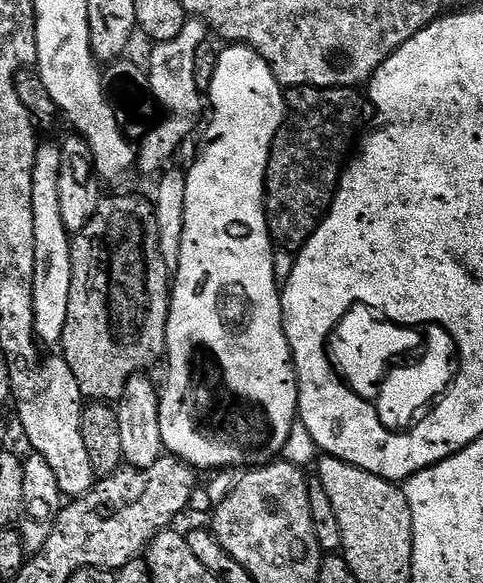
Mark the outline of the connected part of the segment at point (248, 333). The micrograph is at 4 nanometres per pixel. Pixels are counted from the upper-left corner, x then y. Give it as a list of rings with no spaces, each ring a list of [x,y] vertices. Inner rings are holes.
[[[245,44],[225,46],[221,53],[216,53],[215,67],[208,84],[207,104],[213,107],[213,121],[205,132],[206,144],[202,146],[197,161],[185,172],[187,202],[183,214],[181,253],[171,280],[171,318],[165,335],[167,362],[187,364],[189,344],[193,344],[193,340],[205,340],[205,344],[221,356],[229,384],[244,396],[265,404],[269,420],[273,420],[277,427],[277,444],[284,449],[295,423],[297,371],[285,333],[281,288],[275,278],[275,245],[269,239],[269,227],[265,221],[265,171],[273,137],[287,115],[285,92],[271,66],[267,66],[261,55]]]

